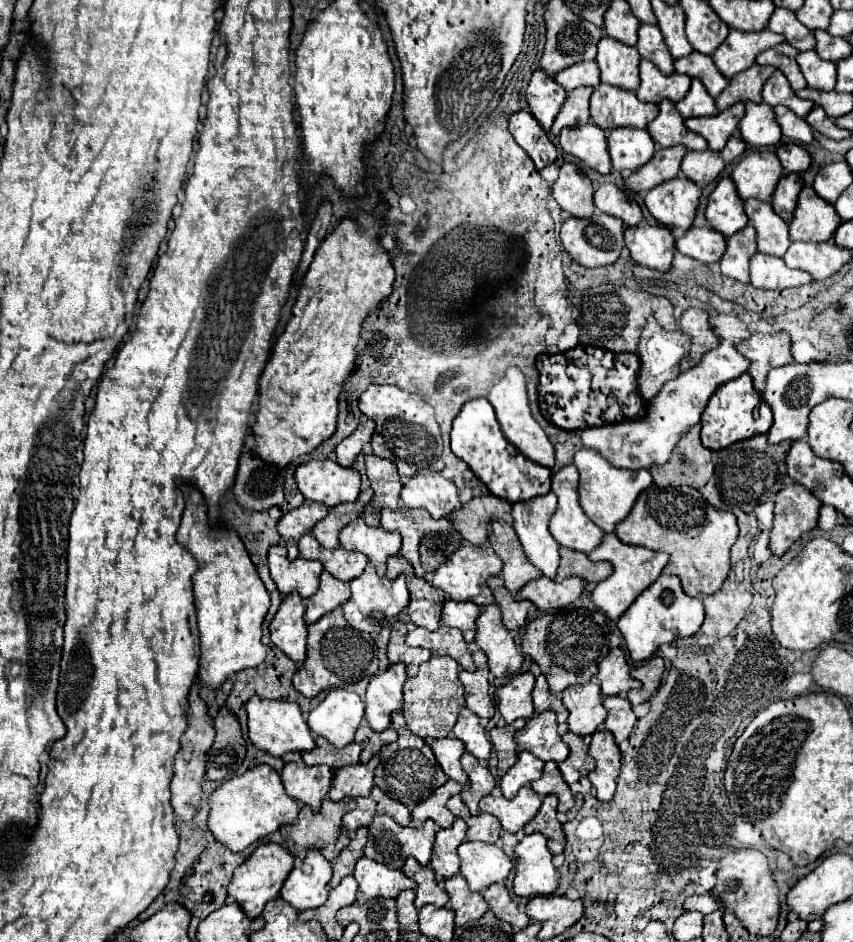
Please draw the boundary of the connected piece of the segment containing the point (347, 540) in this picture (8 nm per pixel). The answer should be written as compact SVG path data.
M362 518L346 524L340 530L340 548L356 550L368 556L368 560L376 566L378 576L386 574L386 560L400 552L400 534L386 532L382 528L370 528Z

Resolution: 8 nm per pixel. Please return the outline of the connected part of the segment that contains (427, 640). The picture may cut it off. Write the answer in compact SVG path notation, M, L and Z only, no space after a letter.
M442 626L436 632L430 632L426 628L414 628L406 636L408 646L420 646L432 650L432 654L446 654L452 656L464 670L476 670L476 664L472 660L472 652L468 650L468 644L458 628Z

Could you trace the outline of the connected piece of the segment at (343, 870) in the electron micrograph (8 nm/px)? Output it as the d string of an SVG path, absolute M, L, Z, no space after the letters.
M360 828L358 832L354 832L350 836L350 844L340 852L340 856L334 860L334 876L330 880L330 888L338 886L338 882L344 876L350 876L354 872L354 866L358 862L358 858L364 856L364 846L368 840L368 830Z

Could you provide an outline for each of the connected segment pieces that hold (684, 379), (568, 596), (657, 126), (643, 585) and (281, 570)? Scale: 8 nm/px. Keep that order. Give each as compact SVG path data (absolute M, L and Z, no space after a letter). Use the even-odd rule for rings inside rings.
M720 340L718 348L710 350L700 364L696 364L688 372L664 384L664 388L656 394L656 398L648 402L646 414L642 418L626 420L622 424L584 428L582 442L586 448L598 450L616 468L640 470L640 468L650 468L652 464L666 464L678 440L694 424L700 422L700 414L704 412L714 390L724 382L742 376L748 370L748 366L750 366L750 360L742 356L732 342Z
M540 576L538 580L530 580L520 592L520 600L530 600L536 608L540 610L550 610L550 608L562 608L572 604L584 588L582 578L566 578L564 582L554 582L546 576Z
M662 100L658 108L660 108L658 116L648 124L648 132L656 144L660 146L684 144L688 150L706 150L704 146L700 146L700 144L706 144L704 138L686 128L684 118L678 114L674 102ZM692 144L698 144L698 146L692 148Z
M606 534L602 538L602 542L588 554L588 558L590 560L592 558L602 558L602 560L608 560L614 566L614 572L606 580L602 580L592 592L592 602L600 610L604 610L610 620L618 620L626 612L626 608L662 574L662 568L668 562L668 554L624 544L624 542L618 540L616 534Z
M282 544L270 546L268 550L270 576L278 586L280 594L298 592L302 598L310 598L318 590L318 580L322 574L322 564L316 560L296 558L290 562L286 558L286 548Z

